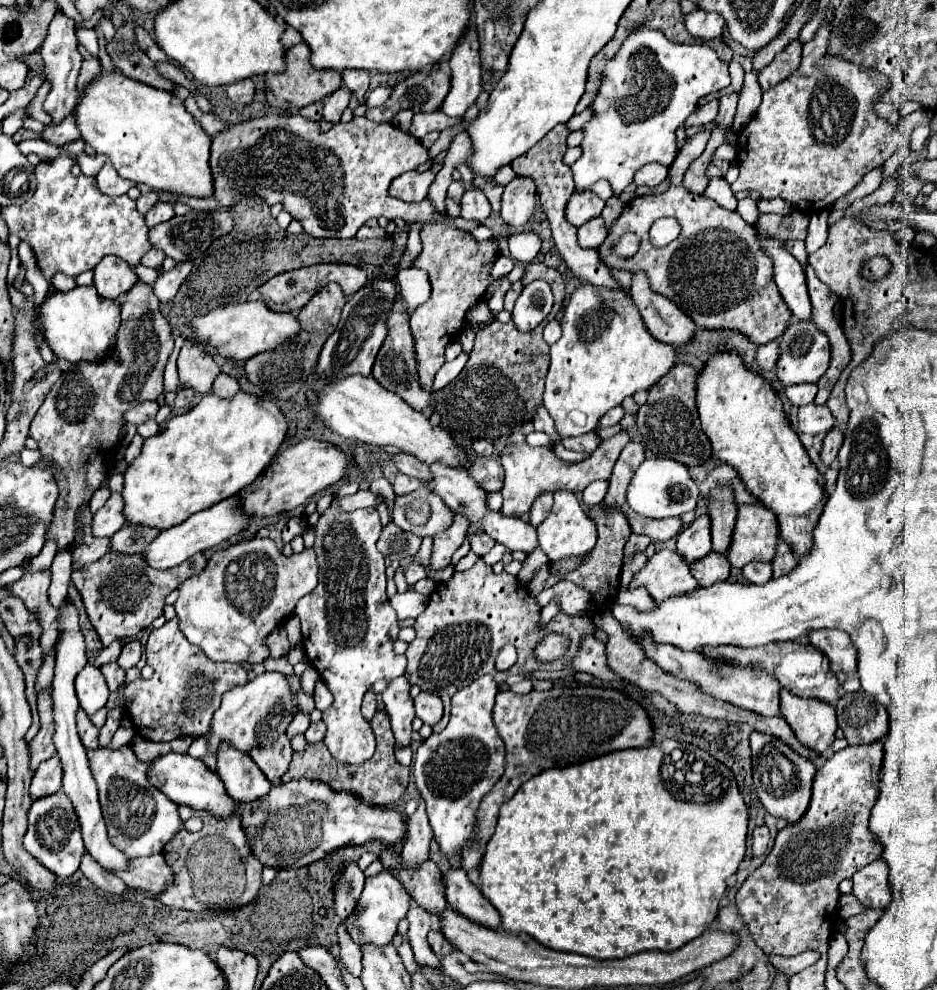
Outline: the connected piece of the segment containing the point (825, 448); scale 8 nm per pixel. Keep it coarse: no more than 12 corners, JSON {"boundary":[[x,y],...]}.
{"boundary":[[838,427],[826,433],[820,459],[826,467],[836,459],[842,445]]}

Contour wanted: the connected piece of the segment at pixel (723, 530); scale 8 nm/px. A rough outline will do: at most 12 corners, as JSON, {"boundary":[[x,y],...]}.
{"boundary":[[714,489],[708,499],[712,549],[730,547],[738,513],[732,491]]}

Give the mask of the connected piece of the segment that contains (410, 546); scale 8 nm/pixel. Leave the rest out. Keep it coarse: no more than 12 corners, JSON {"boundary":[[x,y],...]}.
{"boundary":[[396,523],[382,529],[376,547],[390,561],[416,555],[420,537]]}

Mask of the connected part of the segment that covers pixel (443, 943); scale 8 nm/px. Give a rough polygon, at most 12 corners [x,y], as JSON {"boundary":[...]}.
{"boundary":[[438,929],[428,933],[428,943],[436,955],[448,955],[454,947]]}

